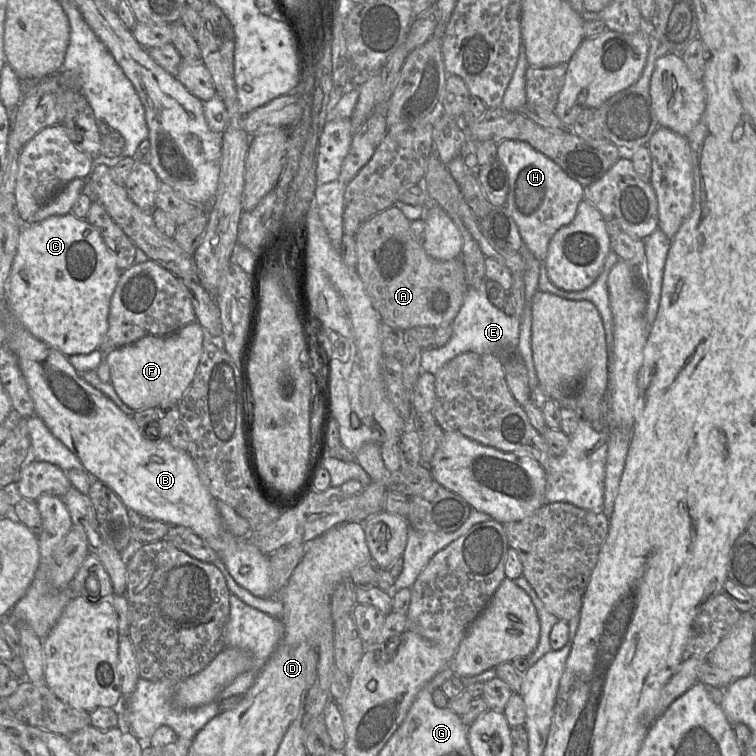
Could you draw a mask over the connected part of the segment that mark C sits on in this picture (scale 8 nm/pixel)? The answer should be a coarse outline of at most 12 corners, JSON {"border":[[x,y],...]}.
{"border":[[71,213],[23,225],[14,319],[69,357],[98,349],[120,270]]}

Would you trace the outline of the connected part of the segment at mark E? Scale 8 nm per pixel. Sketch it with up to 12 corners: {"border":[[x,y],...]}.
{"border":[[468,288],[445,345],[422,351],[435,375],[469,351],[517,352],[520,319]]}

